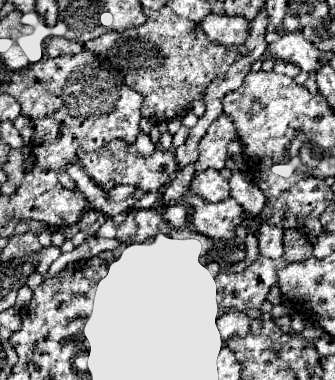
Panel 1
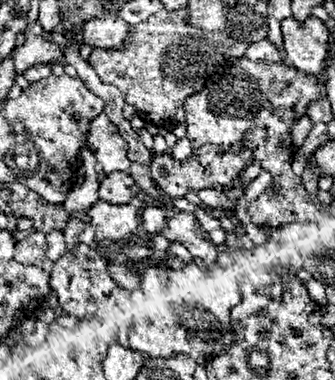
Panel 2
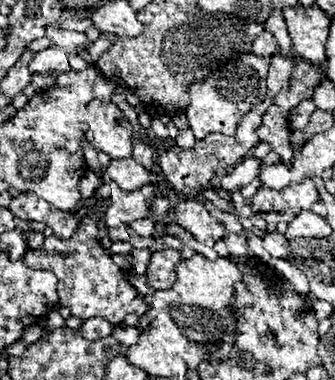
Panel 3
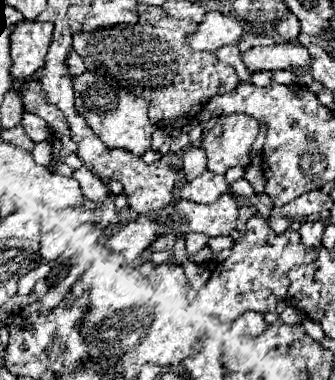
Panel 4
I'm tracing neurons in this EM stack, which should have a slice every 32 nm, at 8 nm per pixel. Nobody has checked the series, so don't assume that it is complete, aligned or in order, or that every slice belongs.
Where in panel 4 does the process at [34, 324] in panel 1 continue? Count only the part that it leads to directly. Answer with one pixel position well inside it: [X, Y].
[48, 348]

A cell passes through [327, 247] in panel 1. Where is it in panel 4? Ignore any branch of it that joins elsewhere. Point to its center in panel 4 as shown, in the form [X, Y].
[333, 236]

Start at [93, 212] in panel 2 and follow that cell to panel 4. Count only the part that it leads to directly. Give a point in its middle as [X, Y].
[218, 220]

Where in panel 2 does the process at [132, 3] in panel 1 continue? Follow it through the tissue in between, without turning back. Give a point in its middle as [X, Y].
[242, 15]

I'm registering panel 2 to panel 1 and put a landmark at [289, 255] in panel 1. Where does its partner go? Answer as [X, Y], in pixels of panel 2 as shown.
[37, 258]

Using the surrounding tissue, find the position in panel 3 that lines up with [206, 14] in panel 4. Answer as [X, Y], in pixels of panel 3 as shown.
[131, 0]

